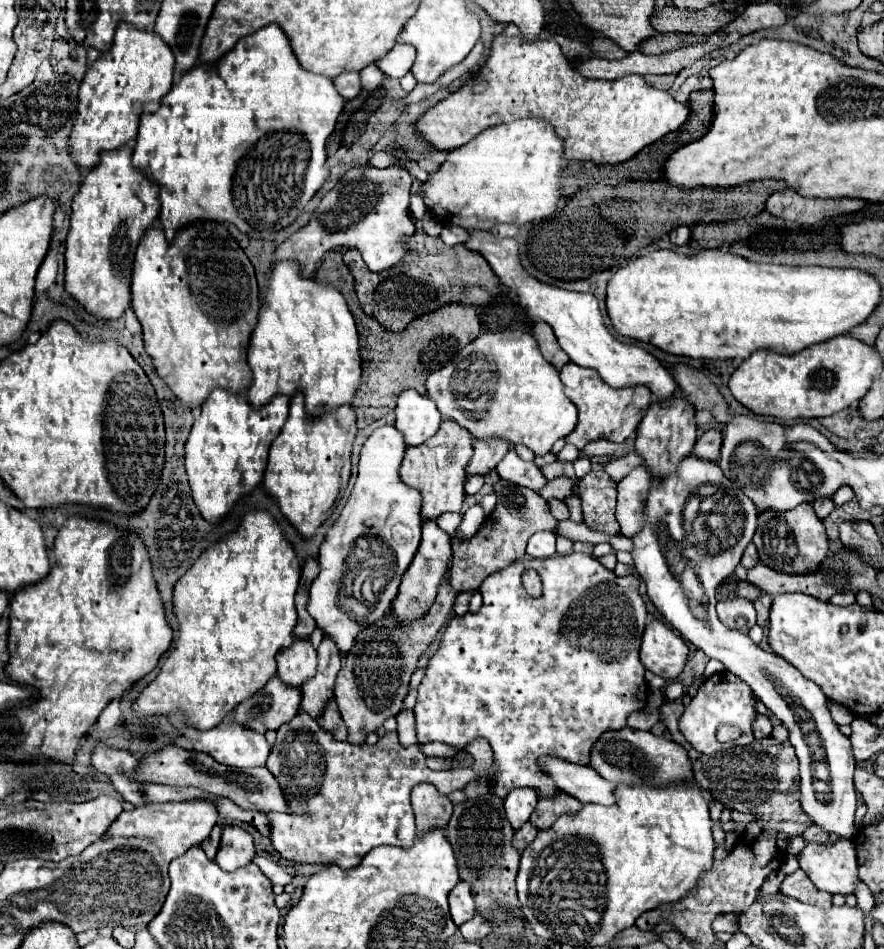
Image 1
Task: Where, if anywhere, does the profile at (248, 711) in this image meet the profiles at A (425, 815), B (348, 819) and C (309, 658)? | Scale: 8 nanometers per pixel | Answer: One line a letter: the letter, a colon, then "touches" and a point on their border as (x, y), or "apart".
A: apart
B: touches (288, 722)
C: touches (285, 683)

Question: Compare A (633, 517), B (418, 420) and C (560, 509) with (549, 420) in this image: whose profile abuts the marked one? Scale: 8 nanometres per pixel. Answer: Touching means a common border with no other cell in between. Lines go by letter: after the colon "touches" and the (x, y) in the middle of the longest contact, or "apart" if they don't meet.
A: apart
B: touches (435, 404)
C: apart

